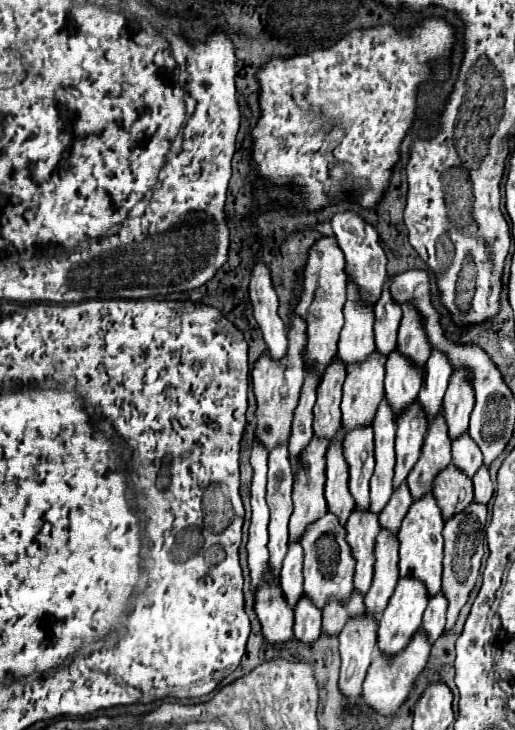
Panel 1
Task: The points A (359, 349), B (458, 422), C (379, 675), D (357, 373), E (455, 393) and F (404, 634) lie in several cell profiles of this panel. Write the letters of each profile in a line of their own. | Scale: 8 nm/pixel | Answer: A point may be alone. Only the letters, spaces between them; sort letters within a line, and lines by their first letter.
A
B E
C
D
F

